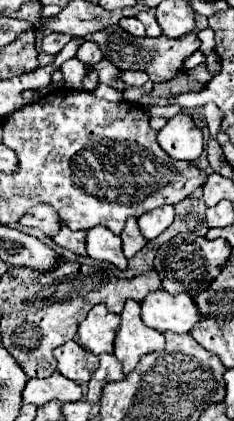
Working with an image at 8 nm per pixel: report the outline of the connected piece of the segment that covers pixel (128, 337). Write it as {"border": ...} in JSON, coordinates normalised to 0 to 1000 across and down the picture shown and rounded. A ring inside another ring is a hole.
{"border":[[[547,713],[513,751],[521,751],[521,770],[496,789],[487,846],[513,855],[530,888],[556,888],[615,841],[701,831],[709,812],[701,812],[692,789],[615,774],[598,755],[590,717]]]}

